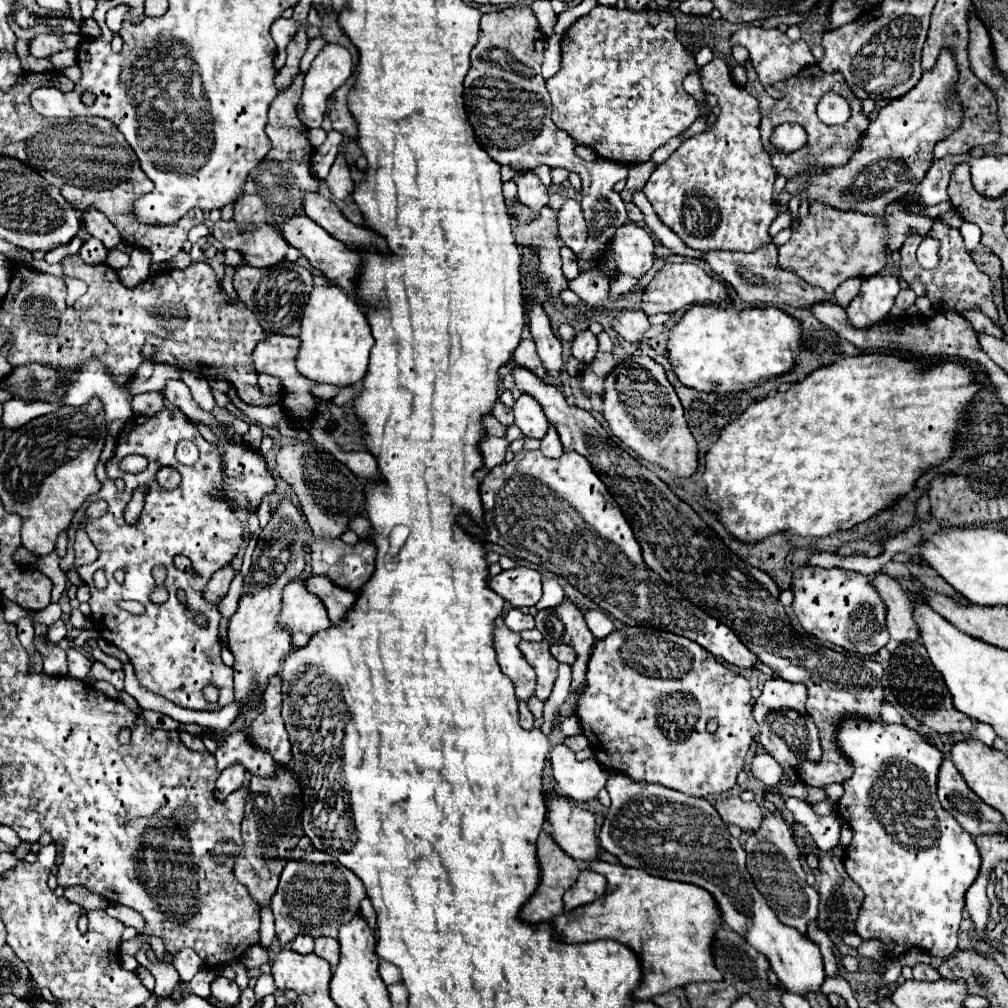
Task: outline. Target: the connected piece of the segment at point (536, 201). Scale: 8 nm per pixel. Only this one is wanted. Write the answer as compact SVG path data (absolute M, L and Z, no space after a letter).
M531 169L517 171L513 181L517 183L517 189L519 189L517 199L525 203L527 207L531 207L533 211L539 211L543 205L549 203L547 187L541 183L541 179Z

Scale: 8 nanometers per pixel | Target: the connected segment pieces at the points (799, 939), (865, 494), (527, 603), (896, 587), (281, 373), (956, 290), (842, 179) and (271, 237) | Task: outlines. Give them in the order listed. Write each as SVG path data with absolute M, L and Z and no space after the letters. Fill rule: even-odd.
M607 771L607 791L611 795L611 807L599 833L605 851L617 855L621 865L707 889L715 897L723 921L769 959L771 971L787 991L803 997L821 993L825 971L819 945L797 929L783 925L771 913L745 869L741 843L727 833L721 815L709 801L699 801L699 797L663 785L637 783L619 771Z
M867 353L867 355L841 359L827 367L819 367L817 371L807 375L801 383L793 385L789 391L775 393L761 401L751 403L743 411L743 415L739 415L735 421L727 423L725 429L721 429L717 443L705 455L705 471L703 471L703 479L707 485L705 495L709 501L717 501L719 505L717 521L721 521L721 525L731 535L735 535L741 543L759 543L767 539L769 535L783 533L783 531L793 531L795 535L809 537L809 539L827 537L839 529L851 529L857 523L867 521L869 517L885 509L893 499L897 499L899 495L905 495L925 469L939 465L951 455L955 429L959 421L963 419L967 403L973 399L973 395L979 389L977 383L971 381L971 377L973 377L971 367L957 363L957 361L945 361L933 367L931 371L923 371L921 365L905 361L905 359L897 359L897 355L891 355L891 353Z
M529 567L507 569L491 579L491 589L513 607L531 607L541 599L541 573Z
M877 573L871 579L871 585L883 599L887 607L887 631L895 641L919 639L917 625L913 621L913 603L907 593L903 593L897 579L887 573Z
M271 333L267 335L263 341L257 343L255 347L255 353L253 353L253 361L255 361L255 369L257 373L267 373L267 375L273 375L281 381L283 385L283 391L281 391L281 407L285 407L285 417L297 425L309 425L313 421L313 417L317 415L317 403L319 399L311 393L313 385L317 385L313 379L307 379L305 375L301 375L295 367L295 359L297 359L297 353L299 353L299 347L301 347L301 341L299 337L285 337L285 335L277 335L277 333Z
M933 219L933 227L929 229L927 235L921 233L909 233L903 247L899 249L901 253L901 263L899 263L899 277L905 279L909 283L909 287L917 293L917 295L925 295L929 297L933 311L935 313L945 313L945 311L955 311L955 313L963 313L963 311L975 311L979 309L981 313L985 313L995 325L999 325L999 313L993 301L993 291L991 291L991 281L989 277L979 271L979 265L973 261L971 253L967 251L967 247L963 245L963 237L959 233L959 229L953 229L951 225L943 223L941 219ZM925 237L935 237L941 241L941 249L939 249L939 257L941 263L935 269L923 269L917 259L915 259L915 251L919 247L919 243Z
M945 47L935 67L925 71L919 83L907 95L893 99L879 109L879 115L865 131L861 149L845 167L789 179L787 191L791 195L799 193L801 199L807 199L809 203L823 201L841 211L861 211L883 219L885 209L891 203L907 197L911 191L915 191L915 185L923 181L929 167L933 165L935 143L943 141L959 129L963 111L959 97L953 93L957 79L959 69L955 63L955 53Z
M219 221L213 225L213 235L227 249L243 253L251 267L273 267L281 263L291 247L271 225L241 229L235 221Z

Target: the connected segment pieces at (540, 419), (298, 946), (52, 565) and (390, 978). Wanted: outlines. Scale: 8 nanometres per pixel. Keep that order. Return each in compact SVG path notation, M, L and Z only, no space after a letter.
M523 393L513 405L513 413L515 413L515 425L523 431L525 437L541 439L547 433L549 421L547 421L541 405L533 397Z
M299 935L293 939L291 943L291 949L297 951L297 953L311 953L313 951L313 937L311 935Z
M51 551L49 555L39 557L35 567L53 581L53 599L51 601L57 603L59 597L61 597L61 593L65 591L65 583L67 583L67 577L65 577L63 569L59 567L59 555L57 555L57 551Z
M383 959L379 961L379 973L381 973L381 979L385 981L387 987L401 981L401 971L395 965L391 965L389 961L383 961Z

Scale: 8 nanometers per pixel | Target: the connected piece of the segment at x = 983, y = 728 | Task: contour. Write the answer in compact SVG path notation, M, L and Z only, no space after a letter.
M978 723L976 725L975 738L985 743L985 745L992 746L994 740L997 737L993 727L986 723Z

